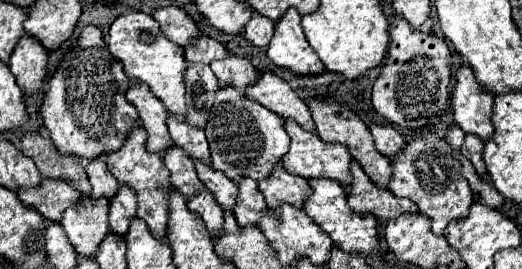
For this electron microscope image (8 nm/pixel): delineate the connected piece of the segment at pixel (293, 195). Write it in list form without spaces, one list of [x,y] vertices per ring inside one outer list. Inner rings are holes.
[[[276,165],[270,177],[258,181],[258,189],[266,197],[266,205],[270,209],[276,209],[276,205],[280,203],[292,203],[296,207],[302,207],[302,201],[306,199],[306,195],[310,195],[308,181],[304,177],[288,173],[282,165]]]

